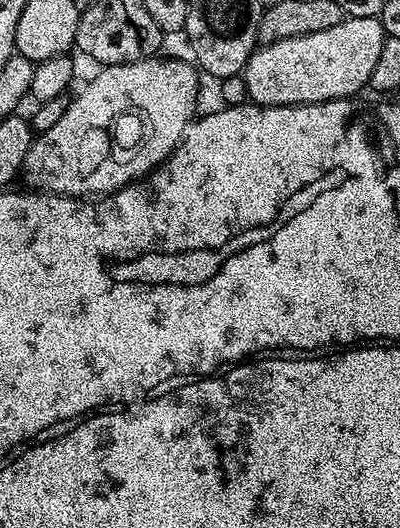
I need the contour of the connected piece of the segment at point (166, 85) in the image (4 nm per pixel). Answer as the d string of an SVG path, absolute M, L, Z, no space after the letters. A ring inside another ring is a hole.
M155 55L145 61L133 61L127 65L99 68L99 73L79 91L78 97L69 98L59 121L52 123L48 131L38 133L30 144L30 150L22 164L22 173L30 184L27 186L44 193L63 193L66 197L94 199L99 195L116 193L132 181L143 180L159 165L163 165L174 148L182 142L191 121L195 120L194 108L198 105L200 73L189 60L177 61L174 57L162 56ZM122 117L130 120L127 129L118 129L122 125Z

